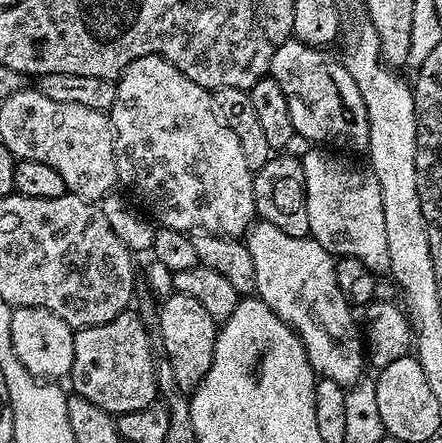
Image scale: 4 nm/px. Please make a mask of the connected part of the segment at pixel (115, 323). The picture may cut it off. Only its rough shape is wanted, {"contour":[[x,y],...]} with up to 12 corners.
{"contour":[[133,310],[76,329],[72,391],[114,414],[158,399]]}

